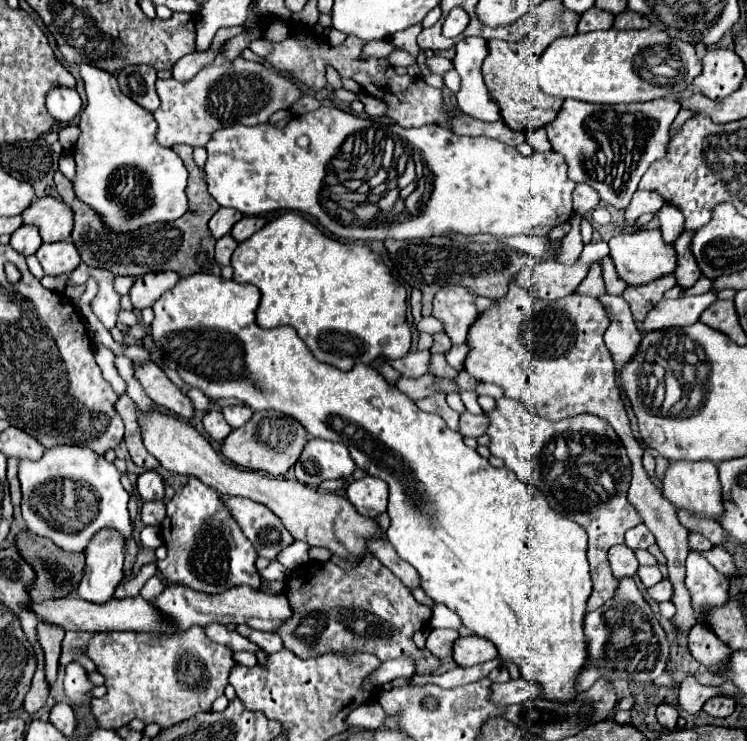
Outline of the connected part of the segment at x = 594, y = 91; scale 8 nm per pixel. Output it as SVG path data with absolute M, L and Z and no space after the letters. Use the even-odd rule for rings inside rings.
M590 31L576 33L572 37L556 39L538 61L538 83L546 95L556 95L562 99L578 99L586 103L634 103L634 101L652 101L664 95L672 95L678 89L670 85L654 85L642 79L634 71L634 57L658 43L670 39L666 31Z

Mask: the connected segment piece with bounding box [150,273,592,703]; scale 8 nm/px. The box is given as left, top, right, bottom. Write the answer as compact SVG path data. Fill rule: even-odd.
M196 273L190 277L184 277L176 283L176 287L168 289L156 303L154 303L154 321L150 323L150 335L154 339L156 349L160 351L164 363L176 371L180 375L182 381L186 381L190 387L200 389L206 397L210 397L212 401L216 399L238 399L242 403L246 403L248 407L260 411L260 409L274 409L280 411L292 419L296 419L298 423L302 423L302 427L308 431L310 437L320 437L320 439L328 439L328 441L338 441L344 443L350 451L350 457L354 459L356 467L360 467L362 471L366 471L372 477L380 477L388 483L390 487L390 505L388 505L388 515L392 519L386 537L392 543L392 547L396 549L396 553L408 561L412 567L416 567L416 571L422 577L422 589L426 591L428 597L432 597L436 603L446 605L448 609L452 609L454 613L460 615L462 623L472 629L476 635L486 637L488 641L492 641L498 649L498 659L482 663L482 665L474 665L474 667L456 667L444 675L418 675L415 674L408 678L410 685L425 685L427 683L436 683L440 687L456 687L456 685L468 685L474 681L480 681L484 677L488 677L488 673L500 665L500 659L508 659L512 663L516 663L520 667L520 673L524 679L528 681L536 681L540 683L542 691L544 691L544 699L550 701L572 701L578 693L574 691L574 681L576 681L576 671L580 671L580 667L586 661L586 637L582 631L582 623L584 623L584 615L586 615L586 601L590 597L592 591L592 579L590 579L590 569L588 569L588 559L586 559L586 531L558 515L556 511L550 509L548 501L544 499L544 495L536 489L530 487L522 481L518 481L518 477L508 471L508 469L496 469L488 463L488 459L484 459L476 449L470 449L464 443L464 437L458 431L452 431L442 417L432 415L432 413L424 413L416 407L414 401L410 401L404 393L400 393L394 385L390 385L376 369L372 369L370 365L356 365L352 371L340 371L334 369L332 365L324 365L320 363L304 345L304 341L296 335L294 327L276 327L276 329L262 329L256 325L254 321L254 313L256 307L262 299L262 293L256 285L252 283L236 283L236 281L228 281L224 277L212 275L212 273Z

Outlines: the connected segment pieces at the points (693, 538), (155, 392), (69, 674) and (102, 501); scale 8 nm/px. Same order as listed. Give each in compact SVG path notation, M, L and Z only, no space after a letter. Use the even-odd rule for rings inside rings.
M692 533L688 536L688 545L692 551L707 551L713 547L711 542L700 533Z
M146 361L146 363L134 363L132 367L134 377L140 381L140 385L154 403L164 405L170 411L176 411L186 421L194 415L192 401L166 377L166 373L158 365Z
M68 663L65 668L64 692L70 705L80 705L80 703L90 703L88 691L92 689L90 681L86 679L86 671L78 663Z
M60 445L60 447L46 449L44 457L38 461L22 459L20 467L18 467L18 479L22 485L22 517L28 525L28 531L32 531L34 535L52 539L64 551L72 551L72 553L82 551L88 545L88 541L92 539L92 535L102 527L114 527L126 537L134 535L130 515L128 515L128 499L130 497L120 483L120 471L114 467L114 463L108 463L104 457L88 451L86 447ZM64 479L72 479L74 485L78 487L78 493L86 493L86 507L90 507L90 513L86 513L86 509L82 509L82 507L78 509L78 527L56 527L60 523L54 519L52 513L48 519L46 515L36 513L30 505L32 491L36 491L40 485L44 485L48 481L64 481ZM40 519L44 523L40 523Z

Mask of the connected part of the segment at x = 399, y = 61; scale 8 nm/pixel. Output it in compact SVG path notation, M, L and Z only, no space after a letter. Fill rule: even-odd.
M396 49L387 57L393 67L407 67L409 65L409 53Z

